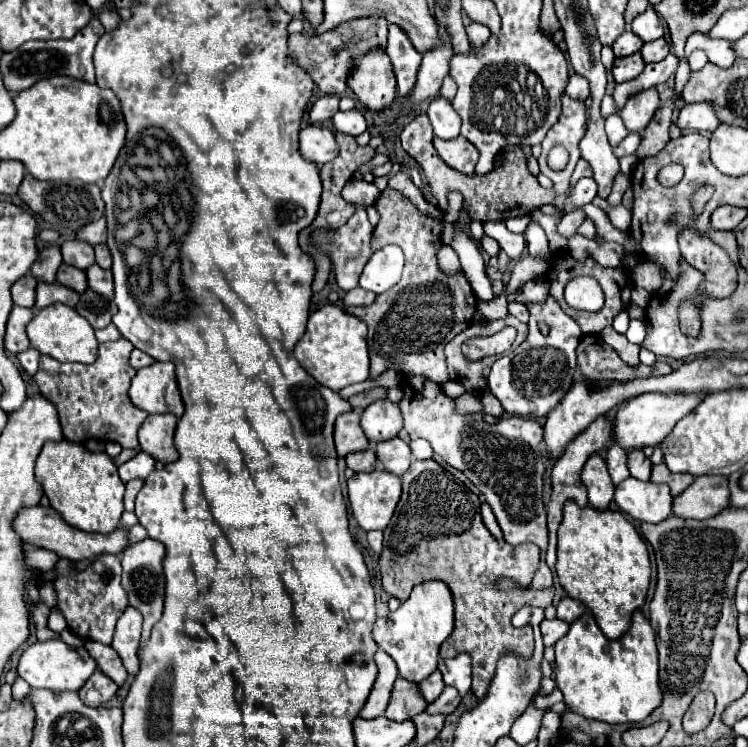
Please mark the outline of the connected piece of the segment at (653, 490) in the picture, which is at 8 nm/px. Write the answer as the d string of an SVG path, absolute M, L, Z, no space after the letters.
M627 478L615 488L615 502L631 518L657 524L671 514L673 496L665 484Z

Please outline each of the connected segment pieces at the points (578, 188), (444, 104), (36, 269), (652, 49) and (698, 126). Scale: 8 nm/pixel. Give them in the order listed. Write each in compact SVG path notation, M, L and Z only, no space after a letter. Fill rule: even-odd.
M581 178L581 180L573 186L569 200L571 200L571 204L573 204L575 208L579 208L579 206L589 204L595 196L597 196L597 184L595 184L595 180L593 180L593 178Z
M437 98L429 104L427 108L427 116L433 124L433 132L435 136L443 138L443 140L451 140L459 136L459 128L461 128L461 118L459 114L453 110L451 102L445 98Z
M49 246L39 252L39 258L31 266L31 274L43 282L55 282L55 274L57 274L59 264L61 264L59 246Z
M663 38L647 42L641 48L641 56L643 56L645 62L661 62L667 54L669 54L669 46L667 46L667 42Z
M703 102L703 104L685 104L679 112L677 126L681 130L689 128L689 130L699 132L699 134L711 134L719 126L719 120L715 116L713 106L709 106L707 102Z

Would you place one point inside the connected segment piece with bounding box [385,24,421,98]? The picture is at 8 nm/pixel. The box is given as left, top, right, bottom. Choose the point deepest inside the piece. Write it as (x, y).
(405, 58)

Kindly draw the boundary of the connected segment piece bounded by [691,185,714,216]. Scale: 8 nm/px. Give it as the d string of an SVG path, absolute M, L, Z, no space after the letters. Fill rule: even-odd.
M704 185L693 194L693 198L691 198L691 208L693 208L693 214L695 214L695 216L703 212L703 208L705 208L705 205L710 200L713 192L714 190L711 186Z

